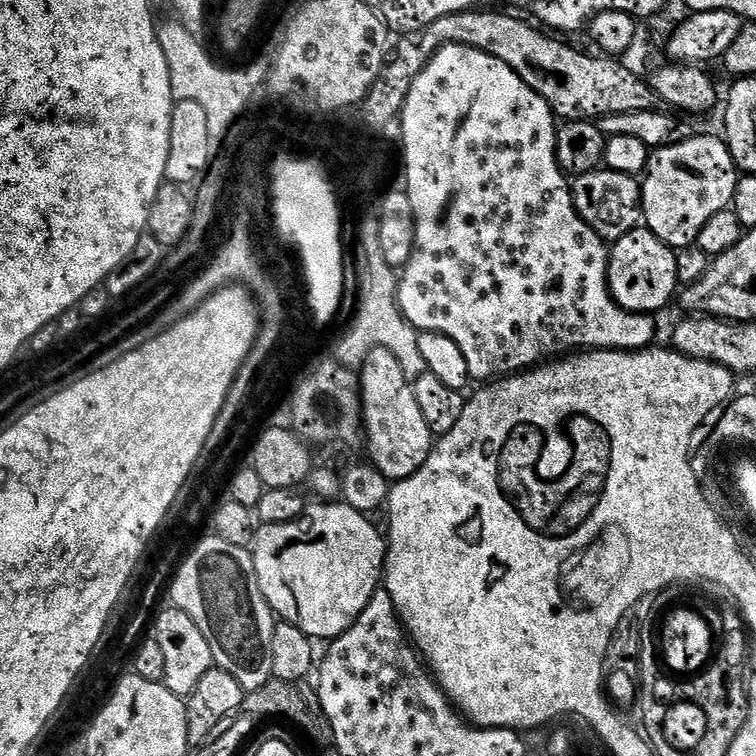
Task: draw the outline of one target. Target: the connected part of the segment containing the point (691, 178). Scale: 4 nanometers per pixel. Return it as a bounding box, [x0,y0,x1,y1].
[640,135,738,250]

